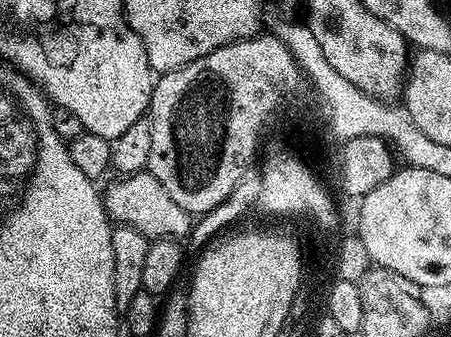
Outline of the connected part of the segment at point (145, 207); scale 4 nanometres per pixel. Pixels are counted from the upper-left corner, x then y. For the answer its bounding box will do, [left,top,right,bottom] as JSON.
[103,171,194,241]

